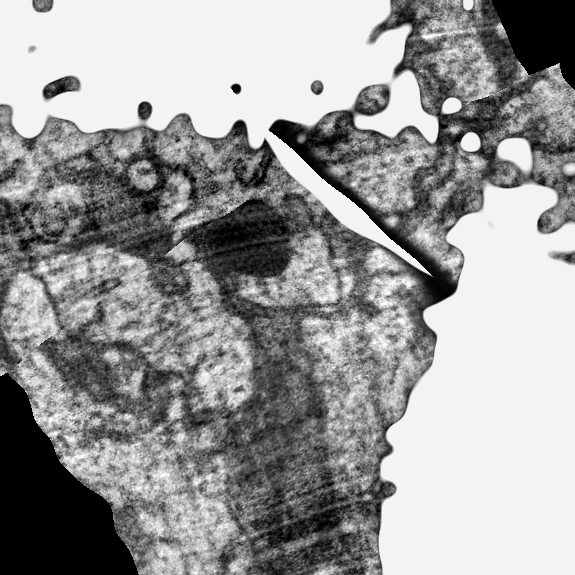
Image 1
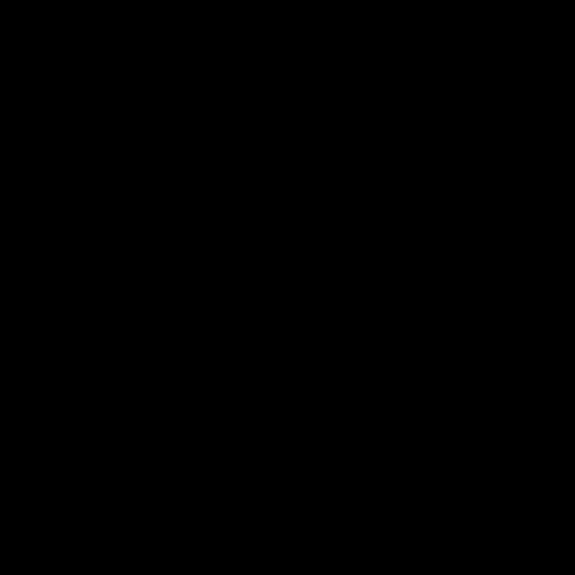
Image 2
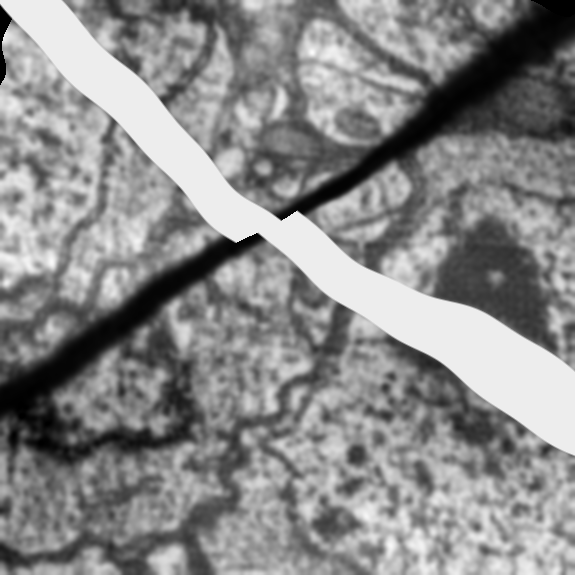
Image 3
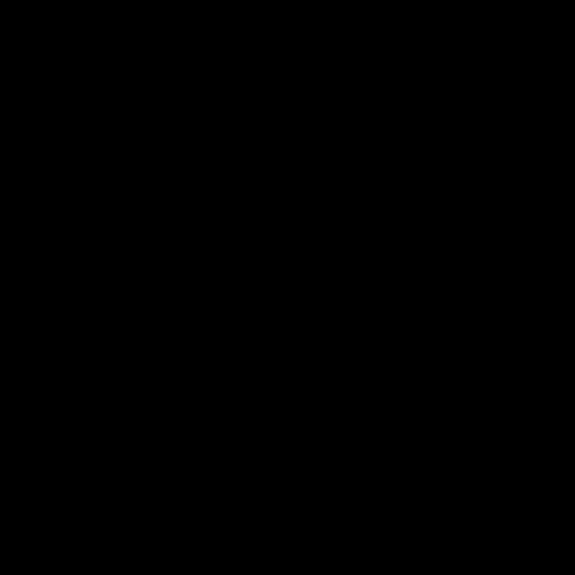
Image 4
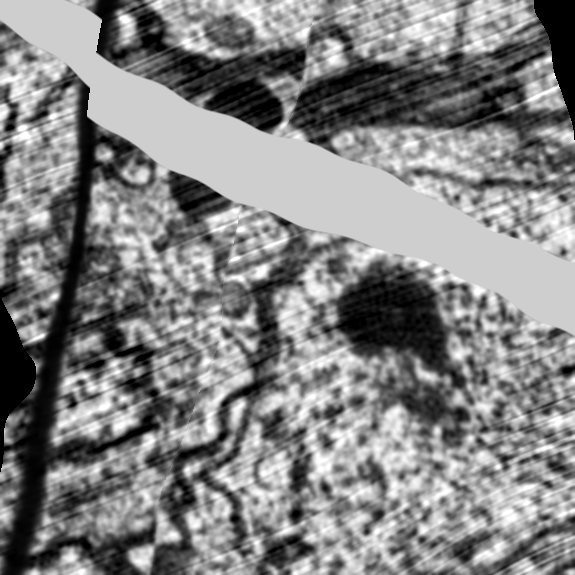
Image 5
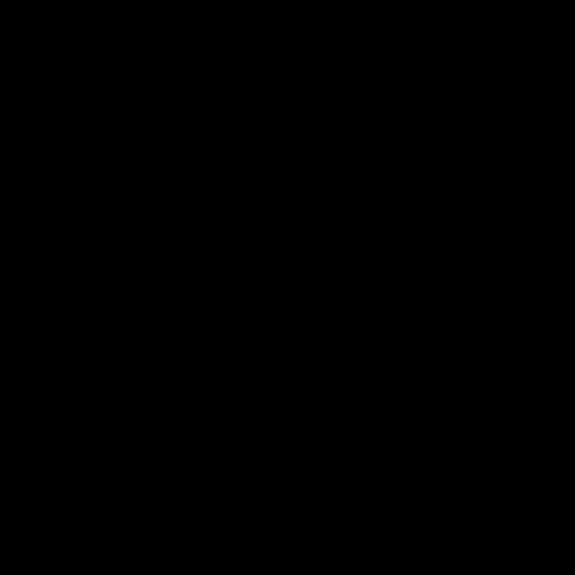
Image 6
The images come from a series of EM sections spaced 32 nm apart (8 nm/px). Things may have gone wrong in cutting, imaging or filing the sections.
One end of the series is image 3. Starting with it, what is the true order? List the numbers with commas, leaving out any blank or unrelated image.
3, 5, 1

